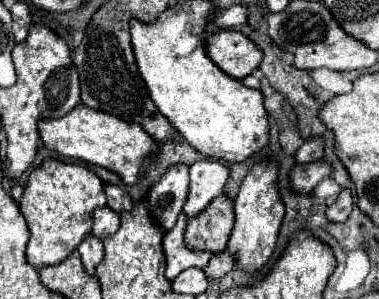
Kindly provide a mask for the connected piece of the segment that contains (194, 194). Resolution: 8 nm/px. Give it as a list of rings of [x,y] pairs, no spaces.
[[[202,160],[190,166],[190,194],[184,204],[184,214],[188,218],[200,214],[204,206],[222,194],[230,178],[230,168],[214,160]]]

